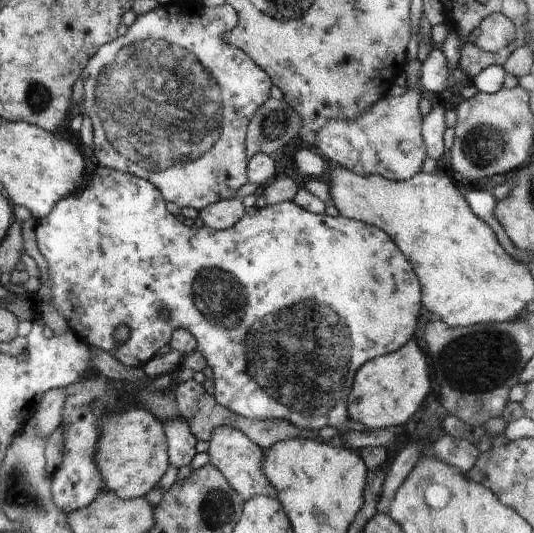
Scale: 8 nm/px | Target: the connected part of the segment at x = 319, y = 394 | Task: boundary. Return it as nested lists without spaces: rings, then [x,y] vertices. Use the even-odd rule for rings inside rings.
[[[98,166],[89,185],[79,188],[56,202],[53,210],[45,218],[37,221],[34,231],[39,252],[45,258],[48,268],[48,293],[42,297],[39,296],[39,291],[36,293],[31,321],[36,320],[45,328],[46,318],[41,317],[39,306],[49,304],[67,321],[68,328],[73,330],[88,346],[112,354],[121,364],[131,368],[143,368],[157,355],[157,350],[169,344],[174,330],[185,329],[193,335],[197,351],[211,366],[215,387],[213,396],[223,408],[250,419],[283,419],[297,428],[314,432],[318,432],[323,426],[333,426],[341,431],[338,436],[342,437],[344,444],[357,453],[367,446],[378,446],[386,450],[389,444],[395,442],[394,434],[385,429],[379,429],[375,434],[342,431],[345,422],[349,420],[347,399],[357,368],[361,368],[371,358],[377,358],[381,354],[389,354],[401,348],[414,338],[417,318],[421,312],[419,280],[415,272],[411,270],[411,265],[405,255],[401,251],[395,254],[395,242],[380,228],[341,214],[336,217],[327,213],[313,214],[304,208],[299,208],[293,201],[268,204],[264,209],[257,209],[254,214],[245,213],[228,229],[212,229],[201,223],[188,227],[182,223],[181,217],[167,211],[163,195],[148,180]],[[119,326],[127,326],[130,330],[129,338],[122,344],[116,342],[113,337]]]

